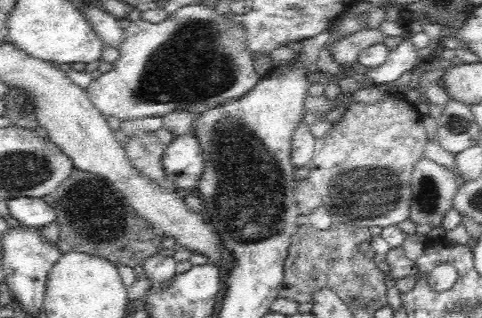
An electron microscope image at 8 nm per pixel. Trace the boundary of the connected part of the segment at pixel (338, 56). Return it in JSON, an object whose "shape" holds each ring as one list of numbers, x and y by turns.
{"shape":[[360,28,355,33,346,35,341,38,335,45,330,48,330,53,334,61,342,67,354,65,357,63,358,55,369,46,383,42,387,35,383,34,379,28]]}

